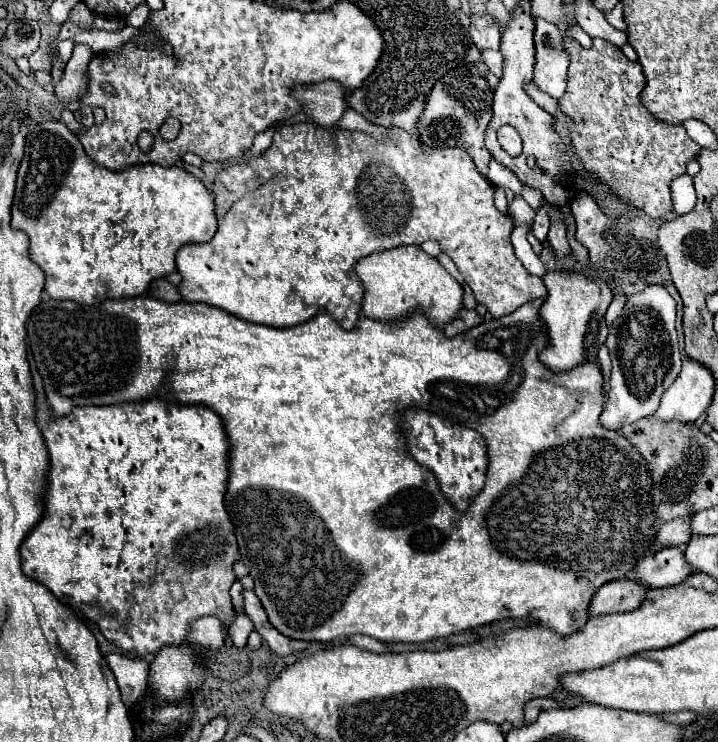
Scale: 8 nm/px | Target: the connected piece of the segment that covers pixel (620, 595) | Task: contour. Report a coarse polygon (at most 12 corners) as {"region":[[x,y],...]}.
{"region":[[613,580],[593,596],[589,614],[627,612],[641,606],[647,586]]}

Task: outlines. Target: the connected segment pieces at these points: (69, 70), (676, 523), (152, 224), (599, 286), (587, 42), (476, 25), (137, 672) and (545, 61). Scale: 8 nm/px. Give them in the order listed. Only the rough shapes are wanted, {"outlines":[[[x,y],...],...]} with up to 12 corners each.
{"outlines":[[[75,44],[55,86],[55,96],[79,100],[85,94],[93,50]],[[689,518],[665,522],[653,550],[691,540]],[[33,124],[11,228],[53,300],[147,292],[217,230],[183,168]],[[545,274],[551,344],[541,362],[565,372],[597,362],[607,338],[607,282]],[[580,26],[569,27],[567,36],[584,48],[591,47],[591,37]],[[471,16],[469,34],[479,50],[499,50],[501,24]],[[109,654],[125,706],[147,692],[145,660]],[[535,18],[533,82],[551,98],[567,88],[563,34]]]}

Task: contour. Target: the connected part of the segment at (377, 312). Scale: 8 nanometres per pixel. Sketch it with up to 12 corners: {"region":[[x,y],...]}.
{"region":[[419,246],[361,258],[361,312],[445,326],[463,288]]}

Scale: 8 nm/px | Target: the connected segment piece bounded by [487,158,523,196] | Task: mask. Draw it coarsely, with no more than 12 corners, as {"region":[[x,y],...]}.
{"region":[[491,158],[487,178],[515,196],[523,184],[507,166]]}

